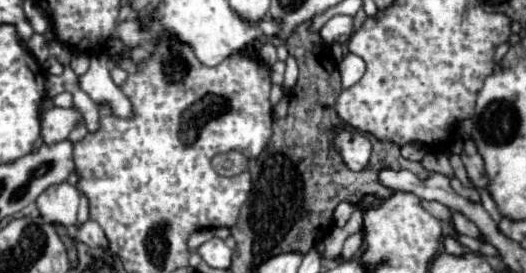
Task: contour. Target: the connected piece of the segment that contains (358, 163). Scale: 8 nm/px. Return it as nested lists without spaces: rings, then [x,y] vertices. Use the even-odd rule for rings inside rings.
[[[335,129],[335,147],[339,149],[345,165],[351,171],[361,171],[369,163],[371,143],[359,131],[343,131]]]

